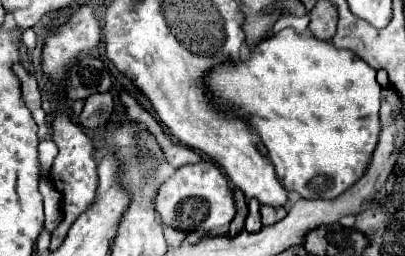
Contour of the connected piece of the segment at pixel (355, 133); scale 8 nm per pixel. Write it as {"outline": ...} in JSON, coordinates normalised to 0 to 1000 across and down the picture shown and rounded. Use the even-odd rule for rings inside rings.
{"outline":[[[699,113],[635,168],[615,238],[580,254],[551,246],[526,270],[511,324],[521,371],[551,426],[575,410],[580,434],[605,441],[615,488],[654,559],[679,676],[709,746],[733,746],[753,777],[822,777],[896,691],[941,520],[941,340],[926,316],[926,270],[872,199],[827,191],[807,160]]]}

